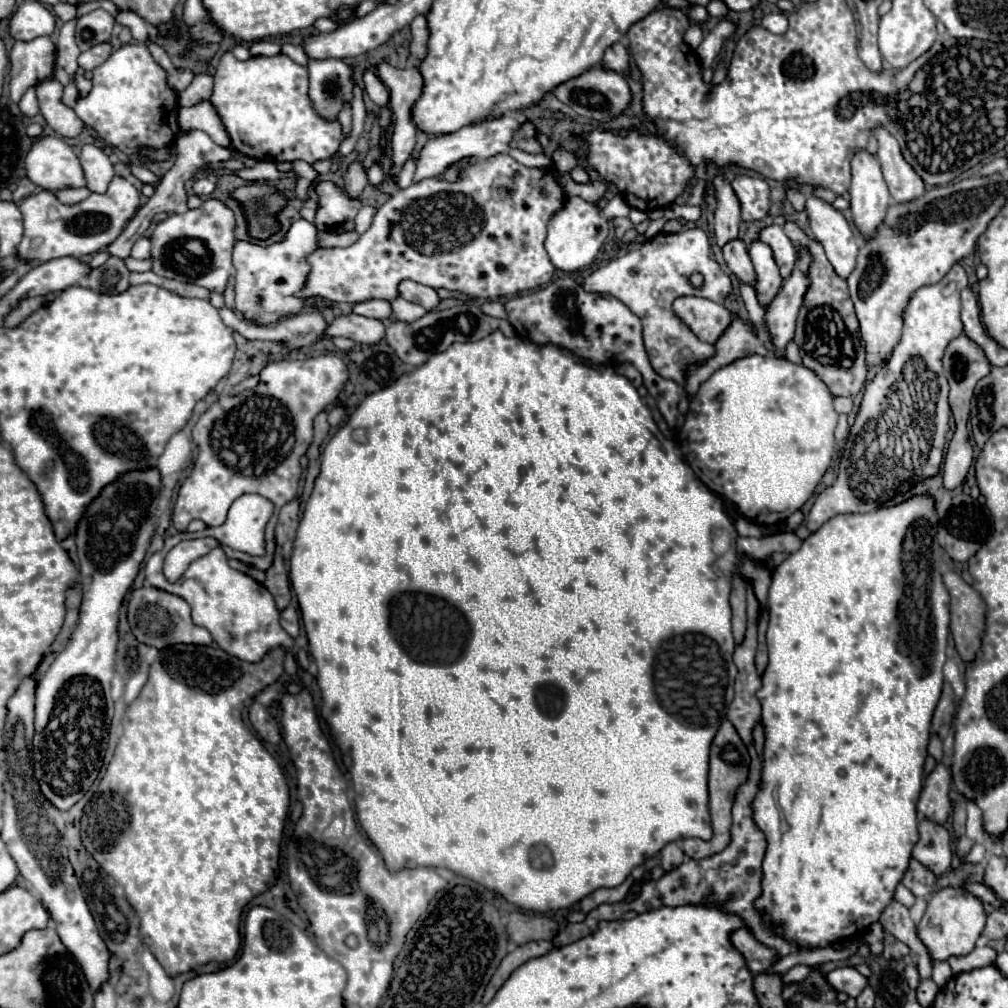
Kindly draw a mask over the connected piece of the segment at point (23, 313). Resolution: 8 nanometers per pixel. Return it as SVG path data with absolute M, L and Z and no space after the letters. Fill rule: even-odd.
M33 297L33 299L25 299L17 309L13 309L7 317L5 317L5 327L17 327L21 321L25 321L29 315L33 315L35 311L39 311L43 307L45 299L43 297Z

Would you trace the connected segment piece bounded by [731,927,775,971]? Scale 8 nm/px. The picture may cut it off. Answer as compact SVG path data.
M747 927L735 929L731 933L733 947L745 957L745 963L751 971L765 971L769 965L775 963L775 951L761 945Z

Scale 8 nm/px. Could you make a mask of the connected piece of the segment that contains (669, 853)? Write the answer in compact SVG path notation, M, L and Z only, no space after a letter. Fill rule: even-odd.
M667 843L661 849L661 867L665 871L671 871L671 867L677 867L683 861L685 861L685 853L681 851L681 847L677 843Z

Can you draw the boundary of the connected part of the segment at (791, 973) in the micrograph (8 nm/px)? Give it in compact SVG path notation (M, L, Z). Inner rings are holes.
M797 965L797 967L793 967L793 969L789 969L787 973L783 973L781 975L781 979L783 979L783 983L793 983L793 981L803 981L809 973L813 971L813 967L807 967L807 965Z

